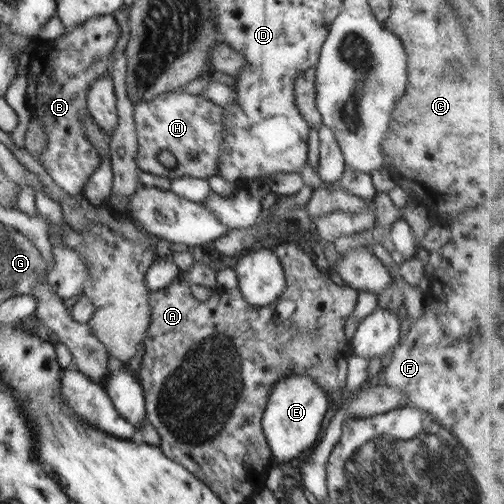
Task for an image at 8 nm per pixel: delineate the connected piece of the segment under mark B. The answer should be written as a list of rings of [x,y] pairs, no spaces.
[[[105,14],[90,18],[75,28],[65,28],[63,35],[56,40],[34,43],[28,48],[31,58],[27,66],[25,106],[48,134],[48,146],[44,147],[40,162],[52,180],[70,195],[82,195],[84,185],[102,160],[84,131],[82,118],[89,114],[88,90],[110,70],[112,50],[120,36],[121,28],[115,18]]]

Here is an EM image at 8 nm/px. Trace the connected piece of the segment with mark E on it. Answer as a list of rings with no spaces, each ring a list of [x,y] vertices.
[[[290,374],[276,382],[268,395],[268,403],[260,420],[273,457],[278,461],[291,461],[301,458],[304,452],[310,452],[320,438],[318,433],[326,412],[327,392],[310,375]]]

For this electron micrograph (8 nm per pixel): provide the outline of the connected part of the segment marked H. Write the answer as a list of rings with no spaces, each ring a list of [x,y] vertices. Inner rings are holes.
[[[180,89],[160,96],[149,102],[133,106],[137,136],[137,166],[154,176],[170,181],[182,177],[208,180],[218,175],[218,160],[224,140],[224,122],[228,120],[224,107],[217,106],[202,95],[192,95]],[[170,150],[176,157],[176,165],[167,168],[158,160],[158,152]]]

